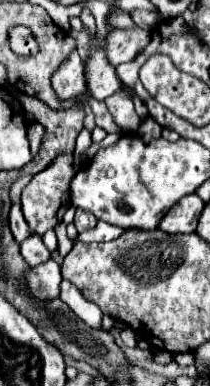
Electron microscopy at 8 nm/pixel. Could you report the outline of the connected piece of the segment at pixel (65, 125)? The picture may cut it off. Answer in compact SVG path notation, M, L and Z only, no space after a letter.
M22 95L20 103L22 103L24 111L30 113L48 131L38 155L26 167L22 167L28 171L26 175L36 175L36 173L44 171L58 155L74 151L74 141L76 141L78 133L82 131L84 109L72 107L68 111L52 111L42 101L32 99L28 95Z

